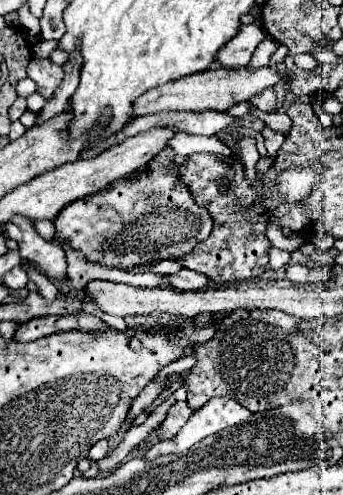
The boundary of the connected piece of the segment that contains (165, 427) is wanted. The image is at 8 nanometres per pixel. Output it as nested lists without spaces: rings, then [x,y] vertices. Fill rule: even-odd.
[[[176,402],[170,406],[166,420],[160,424],[160,438],[172,438],[194,414],[194,410],[186,402]]]

